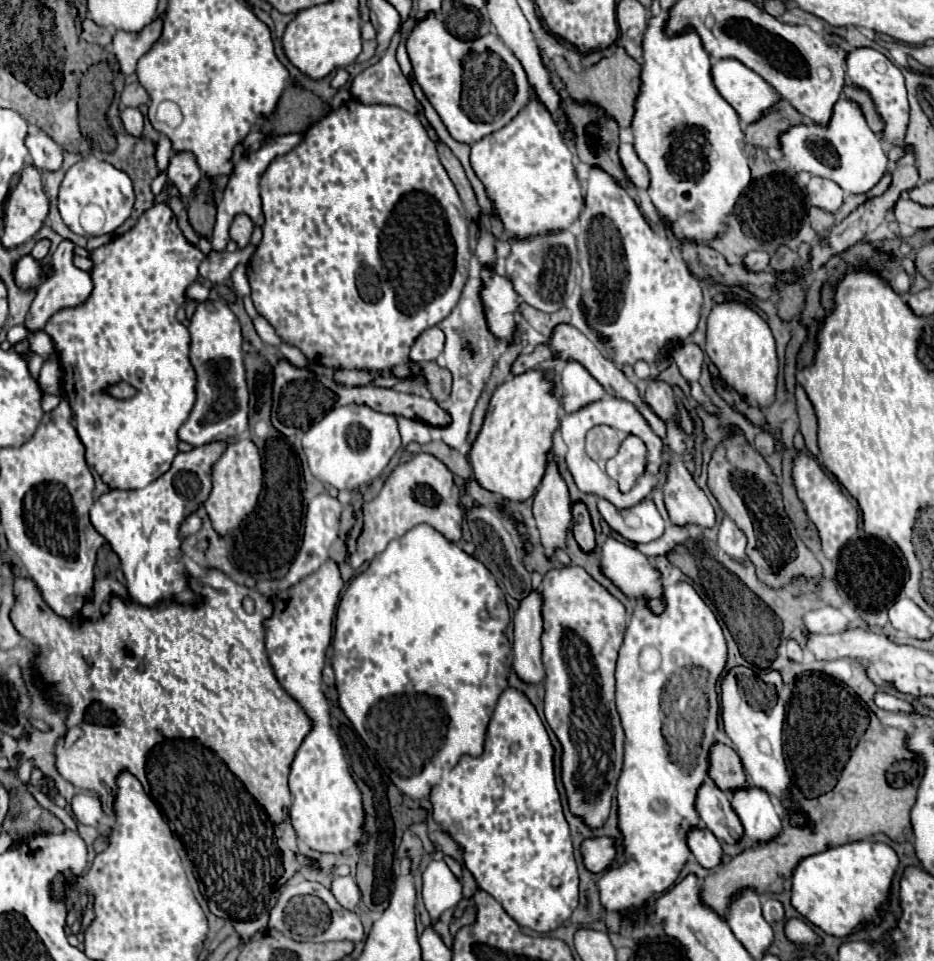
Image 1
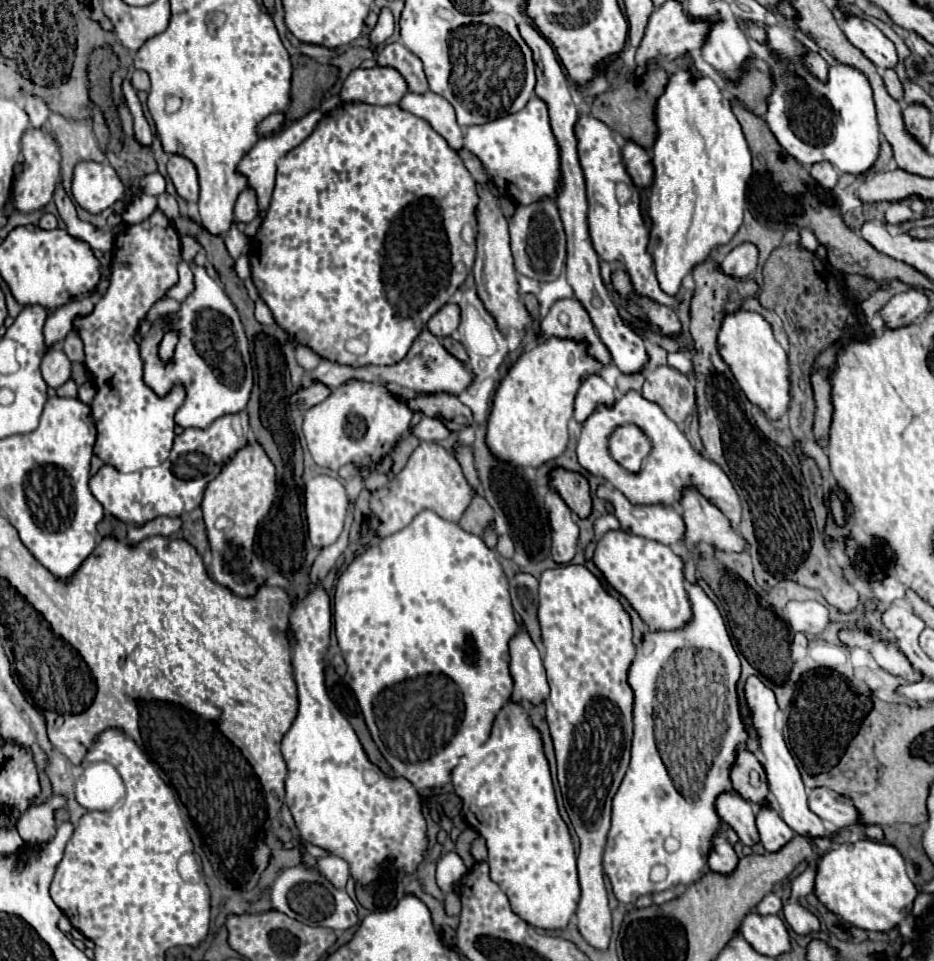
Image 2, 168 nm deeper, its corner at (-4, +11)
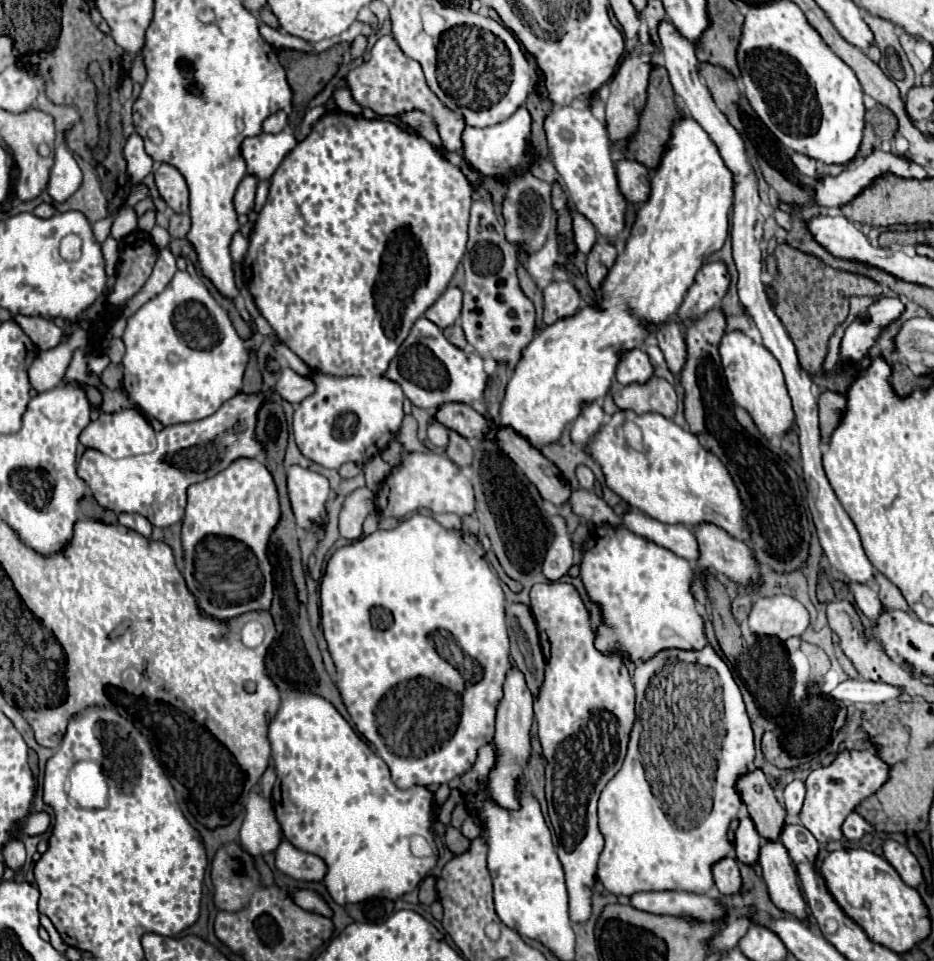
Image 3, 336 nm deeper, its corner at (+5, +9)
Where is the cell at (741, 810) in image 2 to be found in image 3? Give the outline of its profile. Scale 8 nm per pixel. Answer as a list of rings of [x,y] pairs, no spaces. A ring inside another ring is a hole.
[[[742,817],[740,825],[736,829],[736,841],[734,841],[738,861],[754,863],[758,859],[760,845],[762,845],[762,837],[758,835],[754,821],[750,817]]]

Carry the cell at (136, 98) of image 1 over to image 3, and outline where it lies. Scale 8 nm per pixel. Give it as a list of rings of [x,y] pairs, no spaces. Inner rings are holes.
[[[136,57],[134,59],[134,65],[132,65],[132,69],[130,69],[130,79],[134,81],[134,83],[144,83],[144,79],[146,79],[146,69],[144,69],[144,63],[142,63],[142,59],[140,57]]]

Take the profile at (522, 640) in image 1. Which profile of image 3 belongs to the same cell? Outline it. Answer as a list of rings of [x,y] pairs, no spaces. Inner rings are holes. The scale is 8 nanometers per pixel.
[[[512,665],[506,673],[504,697],[498,705],[498,715],[496,715],[494,745],[496,745],[496,753],[498,753],[498,763],[488,777],[488,789],[490,789],[492,799],[506,809],[520,807],[518,799],[516,799],[516,785],[518,785],[518,779],[522,777],[524,763],[530,755],[530,725],[534,719],[532,701],[534,701],[532,691],[528,689],[528,685],[524,681],[524,673],[520,673],[520,669],[516,669],[516,665]]]

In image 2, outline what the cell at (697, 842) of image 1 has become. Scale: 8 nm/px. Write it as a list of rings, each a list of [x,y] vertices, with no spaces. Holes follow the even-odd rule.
[[[715,837],[713,839],[713,849],[709,855],[709,869],[721,875],[729,875],[735,871],[739,863],[739,857],[735,853],[735,849],[723,839],[723,837]]]

